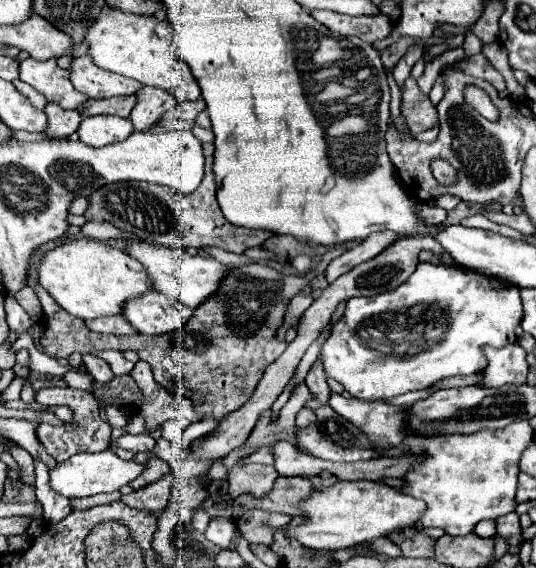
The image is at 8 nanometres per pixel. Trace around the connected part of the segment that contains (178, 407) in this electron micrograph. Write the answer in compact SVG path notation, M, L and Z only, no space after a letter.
M139 360L131 372L135 382L139 384L145 404L139 408L139 412L147 418L147 432L159 428L163 422L171 419L186 418L192 422L198 422L202 418L196 412L193 412L193 404L189 398L177 396L167 392L165 388L159 388L157 380L153 380L153 370L149 364Z

